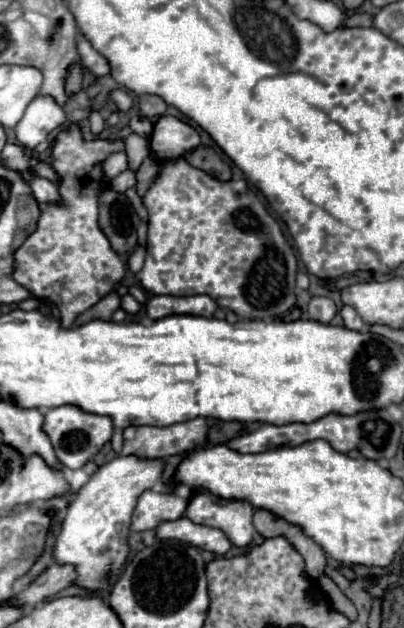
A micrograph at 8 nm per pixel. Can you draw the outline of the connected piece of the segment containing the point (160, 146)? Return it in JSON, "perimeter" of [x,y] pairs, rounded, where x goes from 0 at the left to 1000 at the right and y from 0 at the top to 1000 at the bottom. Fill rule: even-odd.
{"perimeter":[[[401,185],[376,207],[371,236],[386,255],[426,255],[455,248],[495,229],[495,213],[436,185]]]}

